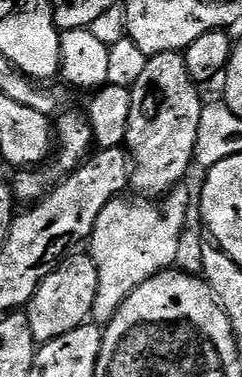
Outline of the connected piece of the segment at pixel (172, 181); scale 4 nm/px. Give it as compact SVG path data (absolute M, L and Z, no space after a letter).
M184 52L160 53L148 58L139 79L129 89L131 111L125 124L124 148L131 158L129 185L138 198L157 199L178 188L189 173L189 165L194 164L193 152L203 104L197 89L200 89L198 82L187 75Z

